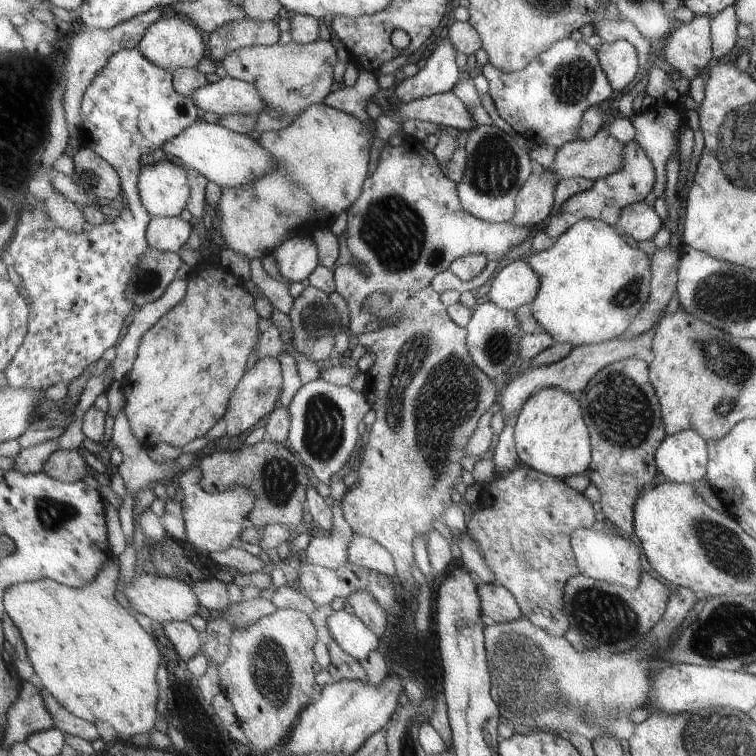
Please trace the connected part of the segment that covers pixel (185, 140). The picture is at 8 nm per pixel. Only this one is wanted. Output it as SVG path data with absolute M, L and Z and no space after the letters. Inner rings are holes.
M209 122L193 124L185 132L181 132L181 136L167 142L163 146L163 152L167 154L167 158L181 162L187 170L197 170L221 188L245 188L279 170L279 162L275 160L273 152L269 152L269 148L265 148L259 140L233 132L227 126Z

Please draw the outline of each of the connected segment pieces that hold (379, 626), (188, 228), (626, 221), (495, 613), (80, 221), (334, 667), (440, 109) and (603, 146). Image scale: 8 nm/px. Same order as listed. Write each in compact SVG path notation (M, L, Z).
M357 590L347 600L355 608L355 614L361 616L361 620L365 620L365 624L369 624L369 628L373 628L373 632L377 632L377 636L383 636L387 622L391 618L389 618L387 610L381 606L381 602L377 602L373 592Z
M153 218L149 232L147 232L147 238L149 238L151 248L155 248L155 250L179 252L185 246L185 242L189 240L191 232L193 232L193 222L183 222L181 218Z
M635 202L621 210L621 216L619 216L615 228L619 228L619 232L631 236L635 242L649 240L661 228L661 220L651 206L647 206L645 202Z
M483 584L479 588L479 596L483 600L483 614L497 624L515 622L523 618L521 608L517 606L513 594L497 584Z
M55 190L55 196L49 198L47 202L43 202L43 208L57 220L57 224L61 224L63 228L71 230L71 232L83 232L83 226L87 222L87 216L83 212L83 208L69 200L63 192Z
M331 636L329 640L329 654L331 654L331 666L329 670L333 672L335 680L359 680L359 682L369 682L369 672L365 670L365 666L361 664L361 660L357 660L355 656L351 656L349 652L345 652L341 648L339 642L335 642L335 638Z
M455 92L447 94L437 94L431 98L415 100L411 104L397 106L395 114L401 118L401 122L415 118L415 120L427 120L433 124L443 124L443 126L453 126L459 132L465 130L469 132L473 128L473 118L463 104L463 100Z
M603 126L599 132L595 132L589 140L573 140L557 150L555 160L551 164L553 174L559 180L567 178L587 178L587 180L601 180L613 172L619 172L623 168L623 144L619 144L609 132L607 126Z

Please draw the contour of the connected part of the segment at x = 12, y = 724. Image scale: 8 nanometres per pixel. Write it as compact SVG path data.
M23 682L21 696L9 712L9 730L3 748L9 752L13 744L27 742L35 732L53 728L57 728L57 720L49 710L43 692L33 682Z

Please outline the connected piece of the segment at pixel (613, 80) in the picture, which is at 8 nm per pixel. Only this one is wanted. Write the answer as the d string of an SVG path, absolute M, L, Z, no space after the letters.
M615 40L611 44L605 42L597 48L597 56L613 90L621 92L627 84L633 82L637 74L637 58L635 48L629 42L625 40Z

